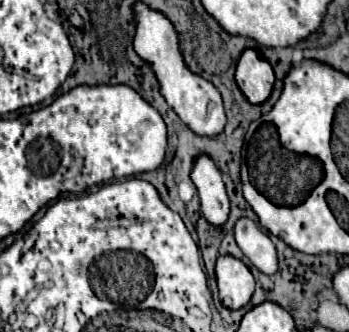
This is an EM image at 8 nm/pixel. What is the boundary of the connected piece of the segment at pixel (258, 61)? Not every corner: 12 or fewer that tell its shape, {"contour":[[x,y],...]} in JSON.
{"contour":[[255,50],[237,62],[235,80],[251,104],[273,90],[271,64]]}

